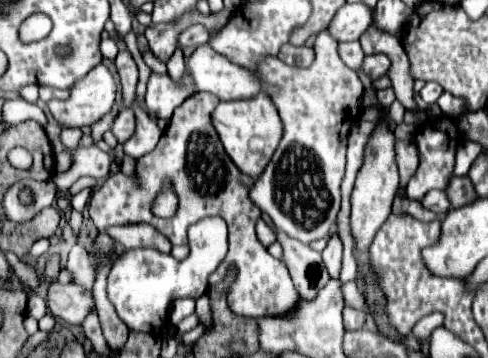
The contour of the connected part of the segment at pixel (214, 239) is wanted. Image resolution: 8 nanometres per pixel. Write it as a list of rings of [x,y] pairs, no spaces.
[[[204,218],[188,230],[190,254],[178,262],[172,254],[162,254],[152,248],[126,250],[108,274],[108,300],[128,328],[160,336],[170,314],[170,306],[178,298],[198,298],[208,290],[208,276],[218,268],[228,252],[228,230],[222,218]]]

